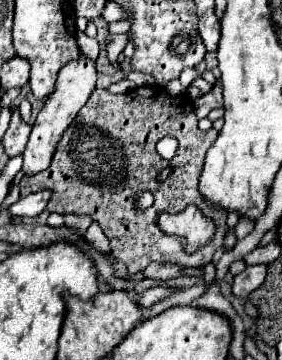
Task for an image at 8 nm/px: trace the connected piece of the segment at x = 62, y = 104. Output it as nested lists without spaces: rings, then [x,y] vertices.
[[[79,56],[77,60],[69,62],[69,66],[63,66],[63,70],[57,78],[57,90],[49,96],[49,100],[45,100],[41,112],[35,118],[31,138],[29,138],[27,150],[23,154],[23,174],[25,176],[33,176],[33,174],[43,172],[43,170],[49,168],[51,158],[57,150],[57,144],[59,144],[63,132],[69,128],[69,124],[75,120],[81,106],[87,102],[87,98],[95,90],[95,80],[97,80],[95,62],[87,60],[85,56]]]

